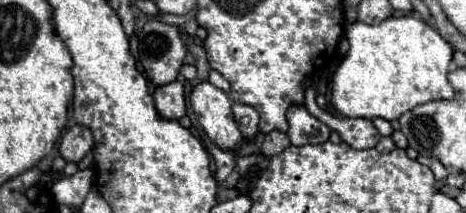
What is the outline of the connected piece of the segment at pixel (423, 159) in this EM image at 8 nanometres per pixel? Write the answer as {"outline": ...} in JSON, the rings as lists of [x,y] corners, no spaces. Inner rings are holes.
{"outline":[[[419,156],[417,160],[419,160],[421,164],[425,164],[425,166],[429,166],[429,168],[433,170],[433,174],[435,174],[437,180],[443,180],[443,178],[447,176],[447,168],[445,168],[443,164],[439,164],[439,160],[435,160],[435,158],[427,158],[427,156]]]}

